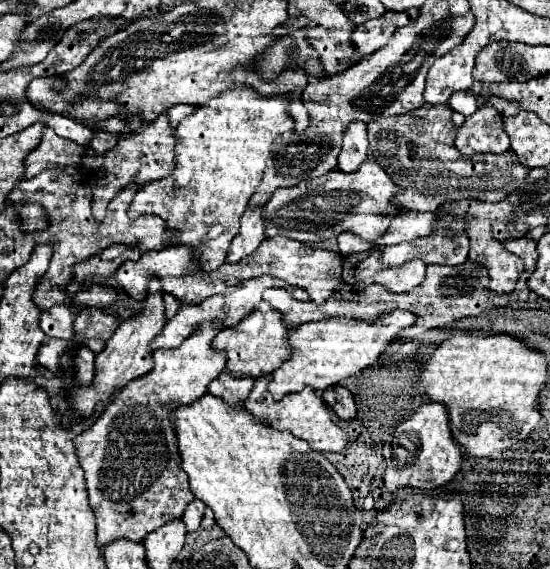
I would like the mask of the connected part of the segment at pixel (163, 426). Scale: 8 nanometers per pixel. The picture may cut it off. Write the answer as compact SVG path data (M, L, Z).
M199 323L177 349L153 351L155 367L141 379L125 385L89 431L73 439L85 471L89 505L97 517L99 547L121 537L141 541L163 523L181 517L187 503L195 499L189 491L187 475L181 471L173 423L169 417L135 415L135 405L173 409L197 401L225 369L225 353L213 349L213 337L221 329L221 323Z

